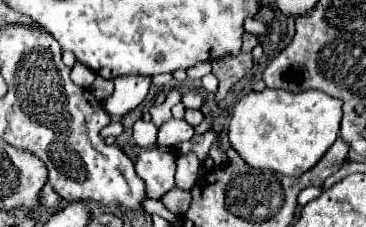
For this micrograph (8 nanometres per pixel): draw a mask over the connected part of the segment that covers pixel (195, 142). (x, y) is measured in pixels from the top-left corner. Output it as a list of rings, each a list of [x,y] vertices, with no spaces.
[[[208,129],[206,133],[198,135],[198,137],[192,137],[188,143],[178,143],[178,145],[174,145],[172,149],[176,151],[176,155],[194,153],[194,155],[200,159],[200,163],[202,163],[202,161],[208,157],[208,151],[210,151],[212,143],[216,141],[216,137],[218,137],[218,133],[216,133],[214,129]]]

